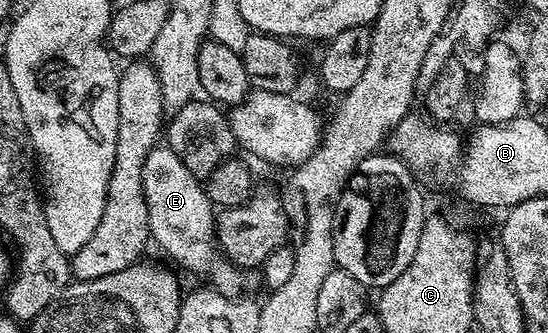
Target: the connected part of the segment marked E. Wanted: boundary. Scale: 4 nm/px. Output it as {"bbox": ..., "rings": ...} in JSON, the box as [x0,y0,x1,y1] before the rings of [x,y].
{"bbox":[143,145,246,293],"rings":[[[158,145],[147,153],[147,161],[143,165],[143,193],[147,201],[149,214],[149,233],[154,244],[158,243],[177,263],[182,263],[189,271],[197,275],[206,275],[208,282],[216,290],[226,293],[236,292],[236,287],[245,283],[246,272],[240,267],[234,267],[228,259],[219,254],[219,244],[215,238],[215,208],[209,201],[202,180],[197,179],[183,161],[168,145]]]}

